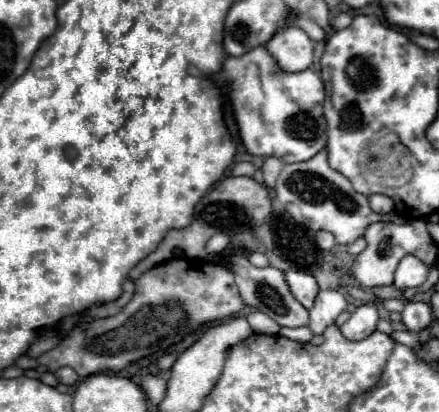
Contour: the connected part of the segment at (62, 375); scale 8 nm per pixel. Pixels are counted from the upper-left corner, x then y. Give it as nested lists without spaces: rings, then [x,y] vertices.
[[[60,368],[60,370],[54,372],[54,376],[56,376],[56,380],[58,380],[60,384],[72,386],[72,384],[78,382],[78,376],[76,376],[76,372],[74,372],[72,368]]]

